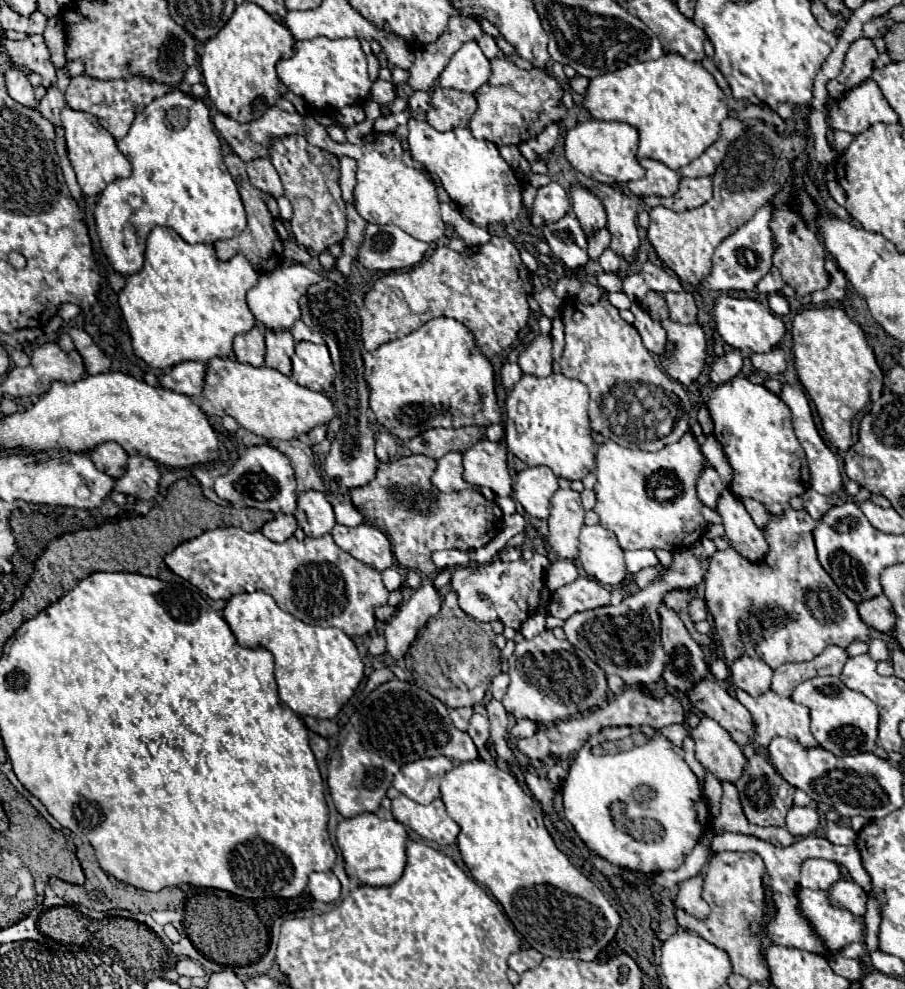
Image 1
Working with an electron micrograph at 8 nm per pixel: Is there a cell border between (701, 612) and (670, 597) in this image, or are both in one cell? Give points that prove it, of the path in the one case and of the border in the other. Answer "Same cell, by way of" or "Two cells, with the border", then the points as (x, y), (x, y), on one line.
Two cells, with the border (693, 624), (692, 620), (690, 619), (690, 616), (688, 615), (688, 607), (694, 595)

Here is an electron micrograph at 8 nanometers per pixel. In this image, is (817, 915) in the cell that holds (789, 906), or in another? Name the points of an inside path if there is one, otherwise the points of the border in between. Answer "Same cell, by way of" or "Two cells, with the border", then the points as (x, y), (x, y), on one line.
Two cells, with the border (800, 887), (797, 896), (799, 897), (801, 910), (805, 918), (813, 925), (815, 932), (817, 932), (829, 948), (840, 950), (849, 944), (863, 942)

